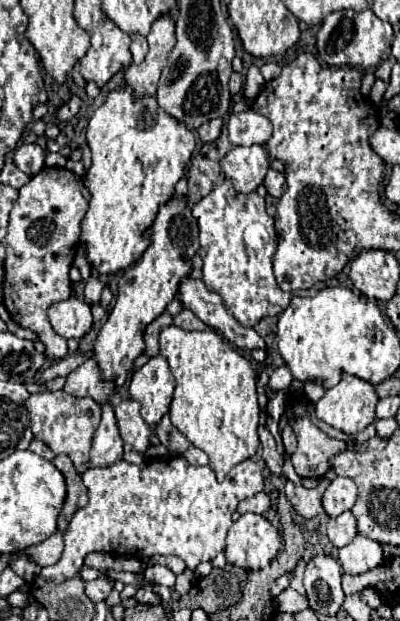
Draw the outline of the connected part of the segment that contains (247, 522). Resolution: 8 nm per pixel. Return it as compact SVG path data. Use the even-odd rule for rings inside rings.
M243 514L227 534L227 562L245 570L259 570L283 550L281 532L261 514Z

